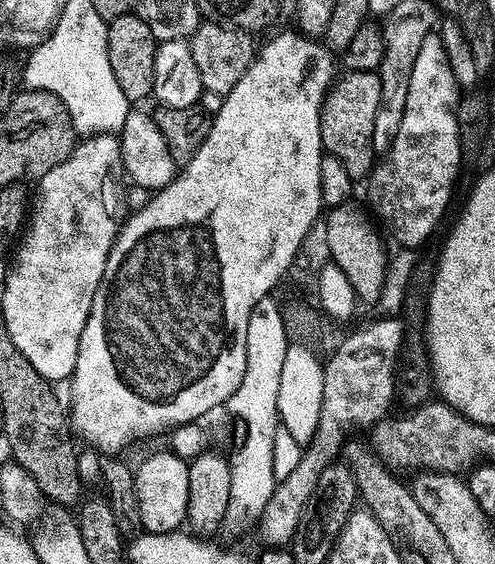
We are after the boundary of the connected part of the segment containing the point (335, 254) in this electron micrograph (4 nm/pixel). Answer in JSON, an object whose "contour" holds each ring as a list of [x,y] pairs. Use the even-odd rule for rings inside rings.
{"contour":[[[347,200],[338,207],[329,209],[326,222],[326,246],[331,261],[336,264],[350,281],[357,299],[364,305],[377,305],[381,296],[385,274],[389,262],[388,251],[376,230],[377,225],[369,211],[361,204]],[[376,227],[376,228],[375,228]]]}

